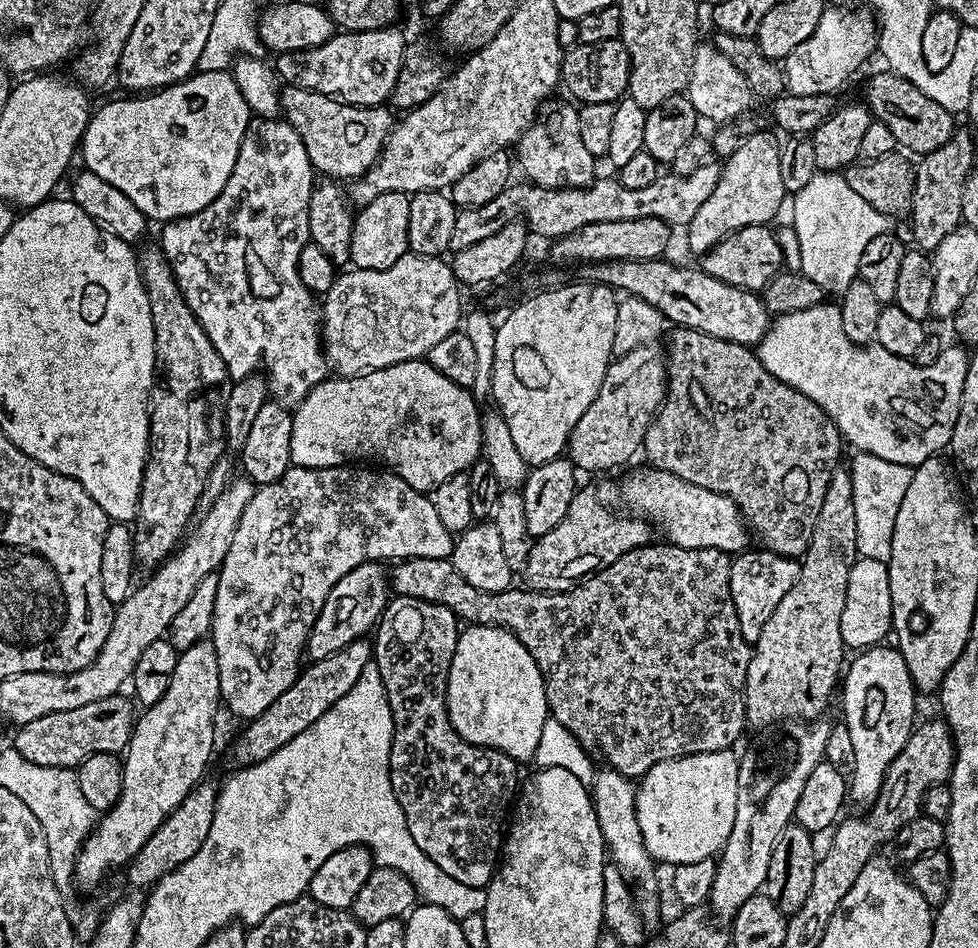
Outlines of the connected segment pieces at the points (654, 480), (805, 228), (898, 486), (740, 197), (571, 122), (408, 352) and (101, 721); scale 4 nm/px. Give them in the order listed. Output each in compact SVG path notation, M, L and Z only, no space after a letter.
M636 468L620 484L620 496L637 517L660 528L668 528L667 543L680 548L716 548L719 552L739 554L749 547L750 529L740 508L720 492L694 486L660 468Z
M817 171L807 186L794 193L790 200L790 225L798 236L802 252L801 272L818 282L826 294L842 294L850 282L857 280L862 262L862 250L878 234L889 231L889 217L883 216L870 202L858 198L848 183L835 172Z
M856 452L850 471L854 482L854 522L858 526L856 550L860 556L887 562L894 538L894 518L898 518L898 506L910 486L912 468L898 462L886 462L878 454Z
M768 130L755 132L754 135L746 139L744 145L723 161L718 186L714 186L714 194L710 194L710 198L706 198L706 202L702 202L698 214L694 214L694 218L690 218L690 222L686 226L690 251L697 252L697 254L709 252L715 244L722 242L722 238L726 238L731 232L742 226L771 225L772 219L779 214L780 207L783 204L785 207L786 193L782 186L782 166L780 165L781 141L775 140L770 133L771 131Z
M575 103L543 105L532 125L521 134L514 152L520 155L520 164L531 183L539 188L586 188L597 179L597 157L586 150L578 130L578 108Z
M407 252L394 266L386 270L366 270L365 268L353 267L352 272L341 271L336 281L330 286L330 290L322 300L322 343L324 345L324 357L328 359L333 369L337 368L340 376L360 376L364 372L373 372L379 368L392 368L398 362L407 360L419 360L427 357L428 351L446 338L446 334L457 331L462 324L462 311L460 312L460 291L462 285L452 272L452 265L447 259L439 256L419 256L413 252Z
M117 694L110 698L102 698L102 702L89 702L86 706L77 706L74 710L62 710L58 714L46 714L46 718L34 718L34 722L26 722L15 729L14 747L26 762L34 762L34 766L50 766L51 768L75 769L90 754L123 753L132 736L134 723L134 704L127 695Z

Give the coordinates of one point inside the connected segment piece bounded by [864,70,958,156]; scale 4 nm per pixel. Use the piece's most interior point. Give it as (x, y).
(919, 125)

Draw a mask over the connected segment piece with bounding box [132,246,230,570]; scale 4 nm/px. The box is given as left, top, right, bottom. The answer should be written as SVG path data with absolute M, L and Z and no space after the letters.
M158 246L139 249L138 259L140 277L146 294L150 298L150 314L154 322L159 376L150 401L148 461L144 463L142 490L132 528L132 541L139 567L152 570L166 560L181 543L182 537L189 527L188 519L192 515L194 515L193 517L197 515L196 507L202 504L204 487L210 470L225 455L224 402L230 377L218 350L214 350L214 342L210 342L206 330L202 330L198 318L190 310L190 306L174 278L172 268L168 265L168 259L164 256L164 251Z

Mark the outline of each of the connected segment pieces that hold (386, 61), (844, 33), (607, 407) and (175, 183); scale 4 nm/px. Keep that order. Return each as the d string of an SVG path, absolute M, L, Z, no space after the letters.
M399 27L379 28L365 32L337 31L322 46L301 52L282 52L275 57L274 71L285 85L305 88L323 96L333 96L343 104L375 108L389 99L398 82L406 39Z
M825 7L822 18L818 18L818 26L814 26L814 34L802 42L802 46L794 46L790 54L782 62L784 86L794 95L833 95L840 87L871 58L872 52L878 48L878 29L876 17L871 11L847 12L844 8Z
M659 343L640 346L630 354L617 356L602 378L602 386L586 414L578 418L568 439L567 459L581 473L608 472L624 464L644 447L646 430L664 402L668 386L666 352Z
M228 70L196 72L179 84L128 99L132 100L112 100L91 113L82 141L83 167L122 190L122 194L126 194L152 222L177 220L179 216L189 216L210 206L210 202L222 194L222 186L230 182L248 121L254 116L233 73Z

